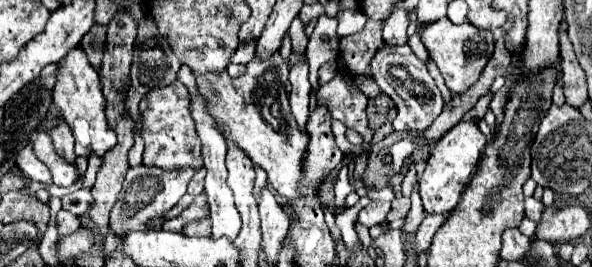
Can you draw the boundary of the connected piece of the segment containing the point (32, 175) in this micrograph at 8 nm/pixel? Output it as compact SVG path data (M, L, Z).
M28 144L20 154L18 154L18 168L34 182L44 182L44 184L50 184L52 182L52 176L50 176L50 170L36 158L36 154L32 152L32 146Z

